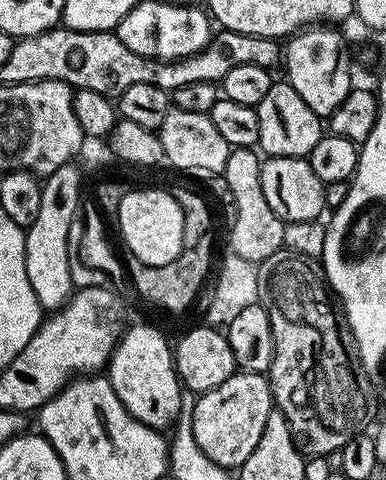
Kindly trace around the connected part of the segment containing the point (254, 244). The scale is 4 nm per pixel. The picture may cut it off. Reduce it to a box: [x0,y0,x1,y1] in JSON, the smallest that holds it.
[222,148,286,263]

